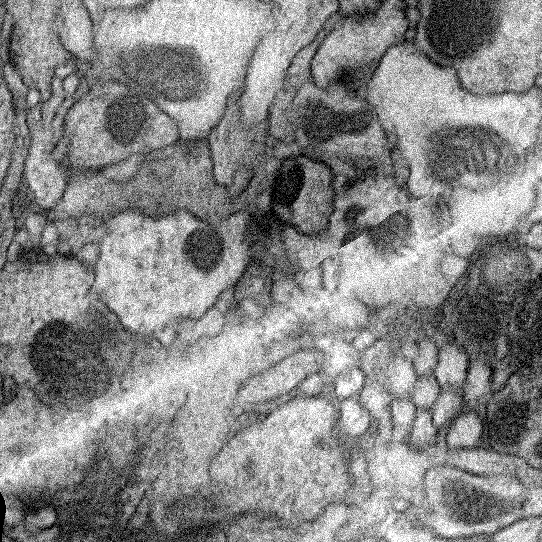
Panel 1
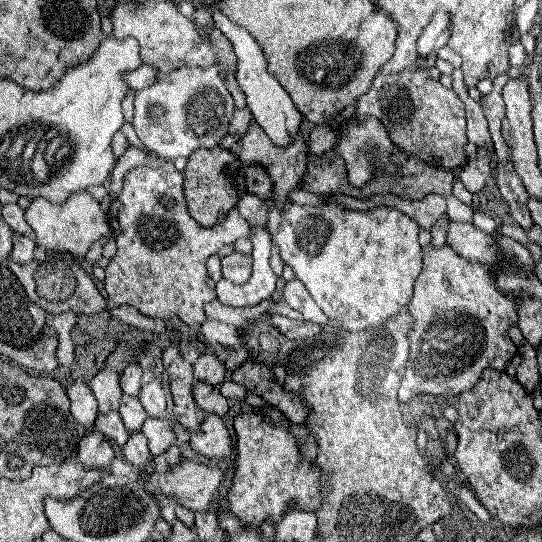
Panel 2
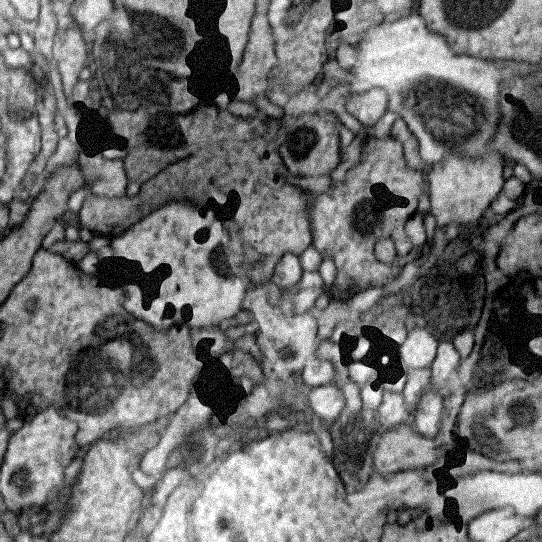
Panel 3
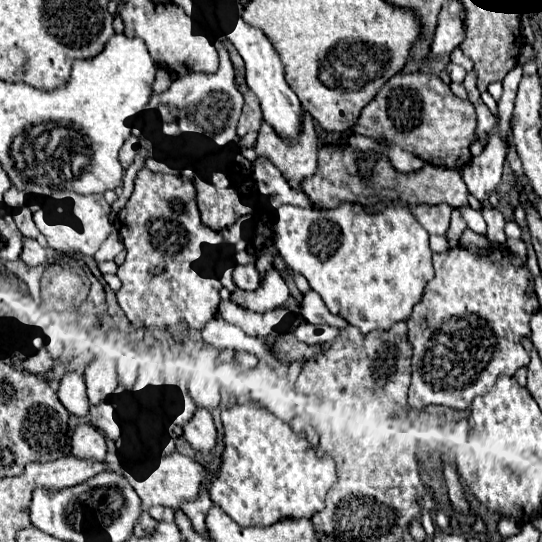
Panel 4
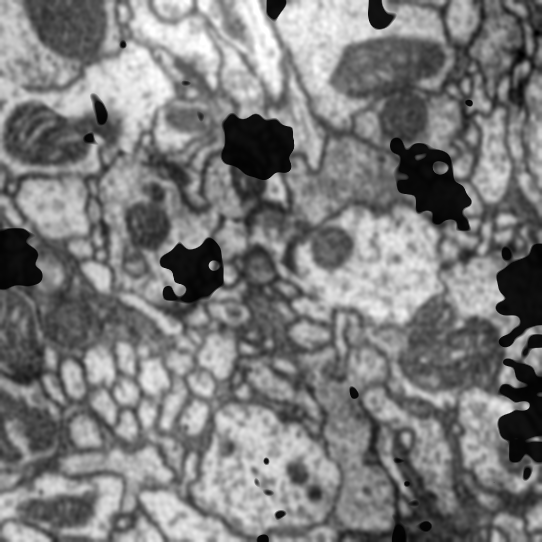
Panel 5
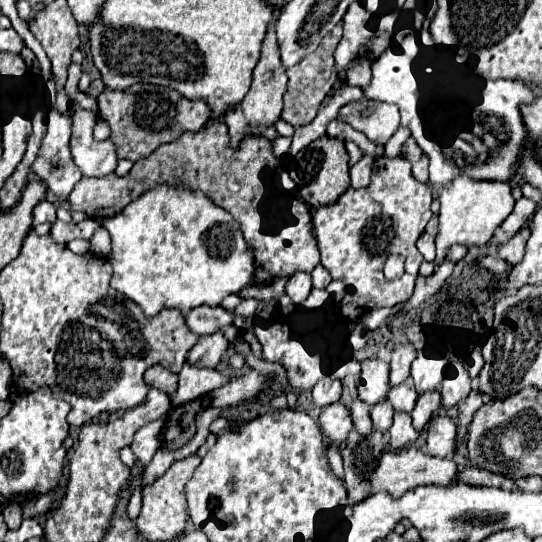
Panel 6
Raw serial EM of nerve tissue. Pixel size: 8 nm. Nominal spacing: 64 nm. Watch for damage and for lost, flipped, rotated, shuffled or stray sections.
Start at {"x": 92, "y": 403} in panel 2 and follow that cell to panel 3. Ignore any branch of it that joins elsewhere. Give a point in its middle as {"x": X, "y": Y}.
{"x": 447, "y": 363}

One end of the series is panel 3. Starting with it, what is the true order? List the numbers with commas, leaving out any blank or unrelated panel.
3, 6, 5, 1, 4, 2

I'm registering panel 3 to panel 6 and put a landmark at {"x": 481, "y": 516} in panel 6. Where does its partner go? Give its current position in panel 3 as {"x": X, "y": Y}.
{"x": 471, "y": 498}

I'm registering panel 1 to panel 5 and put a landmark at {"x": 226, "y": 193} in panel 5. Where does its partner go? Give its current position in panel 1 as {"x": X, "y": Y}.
{"x": 307, "y": 197}

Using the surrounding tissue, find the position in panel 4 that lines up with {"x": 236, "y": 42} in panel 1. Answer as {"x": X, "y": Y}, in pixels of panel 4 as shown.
{"x": 293, "y": 33}

